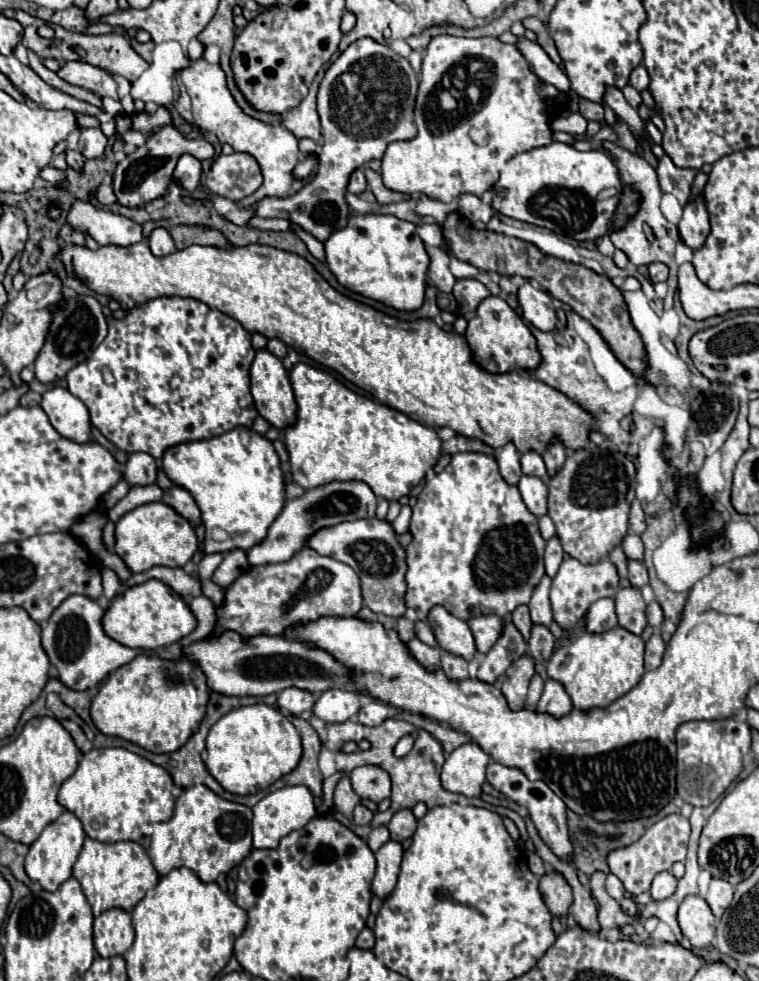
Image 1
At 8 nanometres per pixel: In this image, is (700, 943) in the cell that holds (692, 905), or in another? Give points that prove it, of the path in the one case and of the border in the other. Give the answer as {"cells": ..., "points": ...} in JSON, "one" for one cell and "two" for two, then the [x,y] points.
{"cells":"one","points":[[700,924]]}

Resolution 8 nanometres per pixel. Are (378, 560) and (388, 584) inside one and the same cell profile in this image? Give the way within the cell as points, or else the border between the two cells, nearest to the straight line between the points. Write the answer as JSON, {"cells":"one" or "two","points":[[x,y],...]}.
{"cells":"one","points":[[379,574]]}

